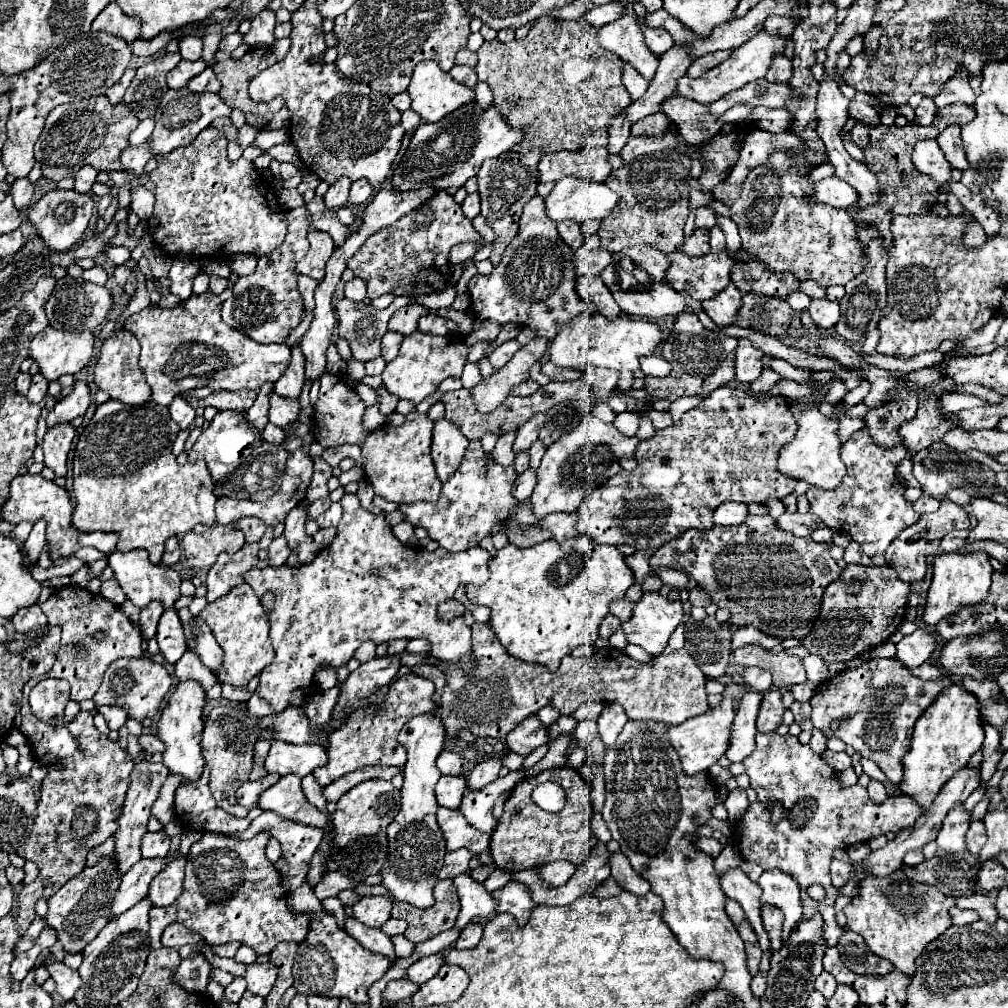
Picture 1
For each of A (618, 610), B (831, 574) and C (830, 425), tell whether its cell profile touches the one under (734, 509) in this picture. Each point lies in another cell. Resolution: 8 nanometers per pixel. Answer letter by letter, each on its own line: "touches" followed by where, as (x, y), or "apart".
A: apart
B: touches (733, 524)
C: apart

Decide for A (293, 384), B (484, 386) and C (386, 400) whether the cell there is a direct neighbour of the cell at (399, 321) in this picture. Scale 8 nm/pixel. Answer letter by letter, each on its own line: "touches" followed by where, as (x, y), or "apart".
A: apart
B: apart
C: apart

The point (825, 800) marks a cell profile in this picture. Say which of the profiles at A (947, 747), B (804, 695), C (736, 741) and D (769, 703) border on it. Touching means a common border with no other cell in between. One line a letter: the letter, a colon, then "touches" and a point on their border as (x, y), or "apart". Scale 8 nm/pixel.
A: touches (915, 799)
B: apart
C: touches (753, 748)
D: touches (766, 732)

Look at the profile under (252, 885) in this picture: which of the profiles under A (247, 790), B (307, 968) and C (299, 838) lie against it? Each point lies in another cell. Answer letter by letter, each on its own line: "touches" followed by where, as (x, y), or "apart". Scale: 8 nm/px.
A: apart
B: touches (300, 912)
C: touches (253, 836)

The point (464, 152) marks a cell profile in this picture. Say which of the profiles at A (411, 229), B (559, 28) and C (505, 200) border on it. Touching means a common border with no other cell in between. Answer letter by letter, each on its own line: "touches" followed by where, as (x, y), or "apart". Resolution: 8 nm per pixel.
A: touches (444, 190)
B: touches (511, 124)
C: touches (491, 158)

